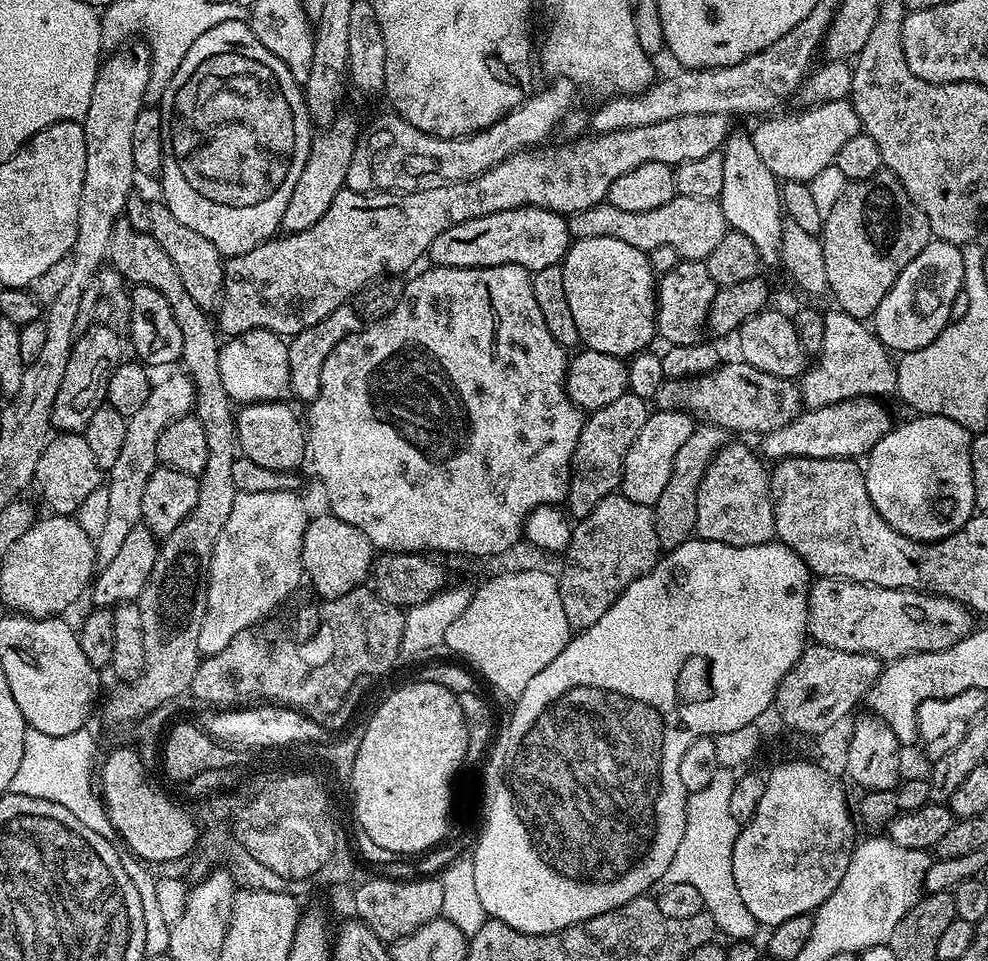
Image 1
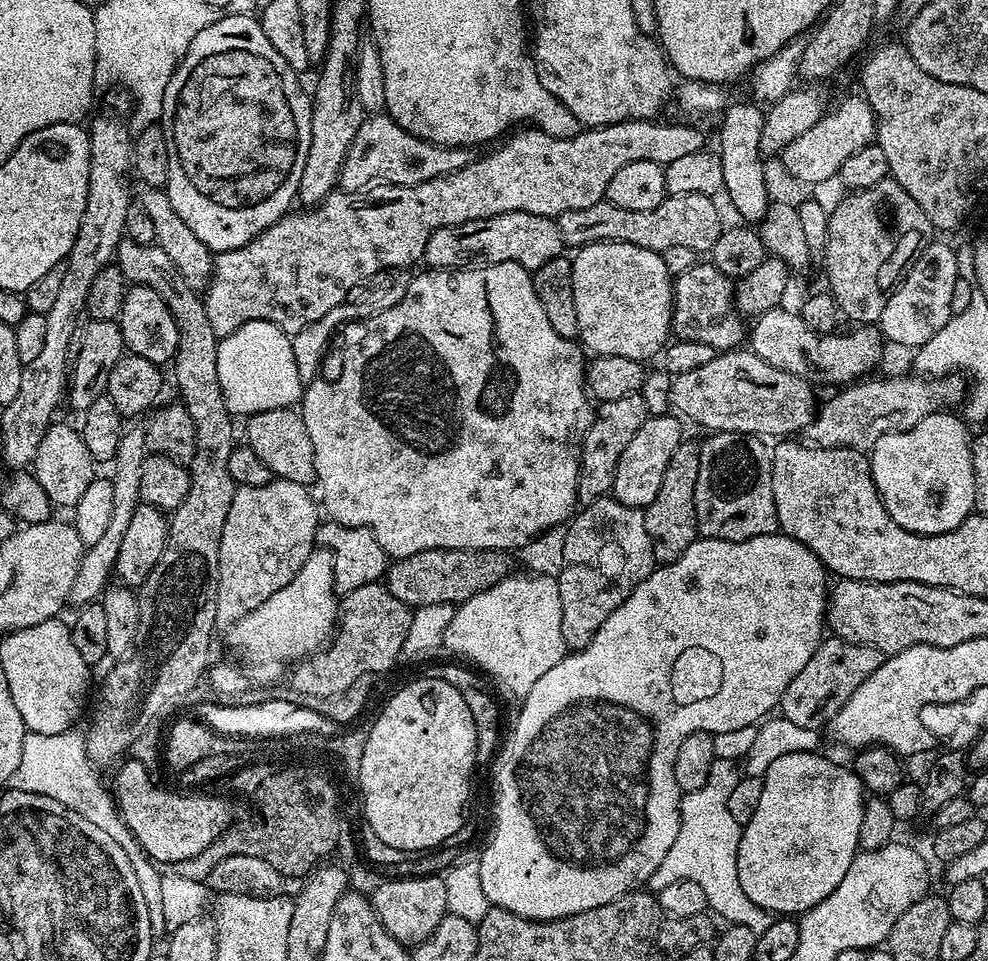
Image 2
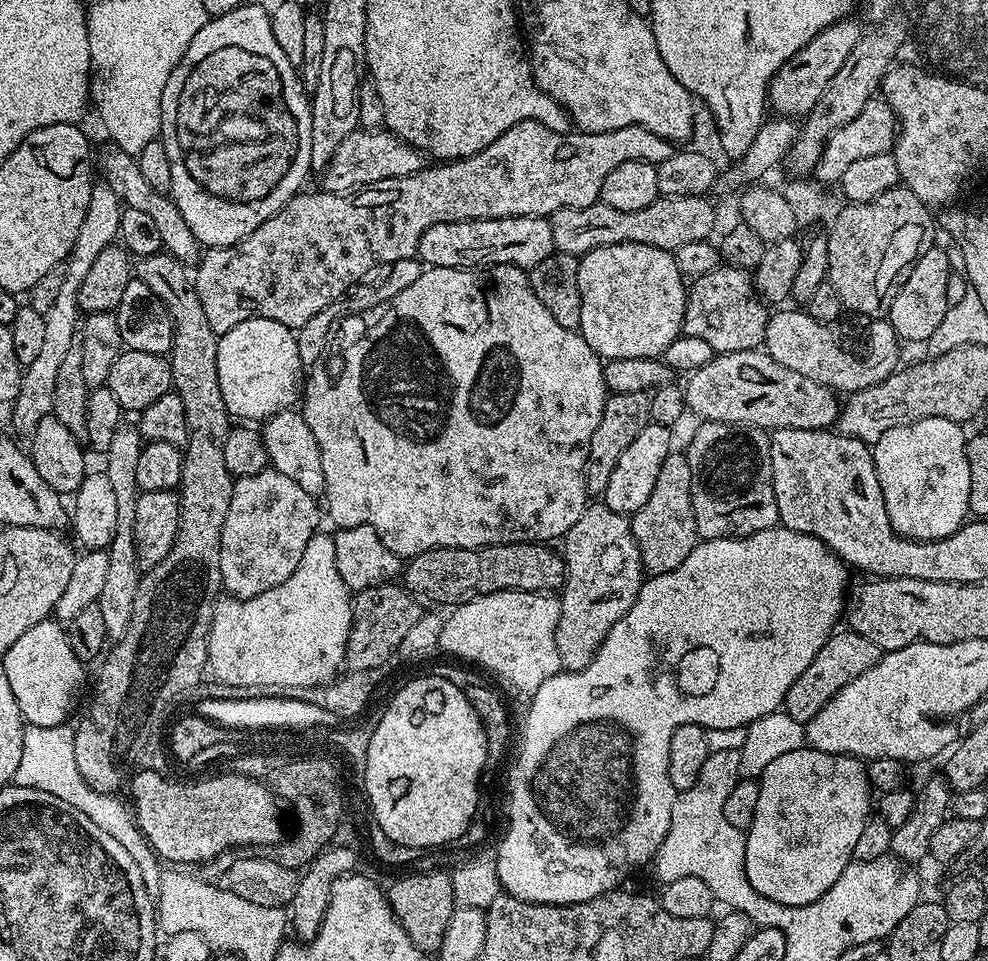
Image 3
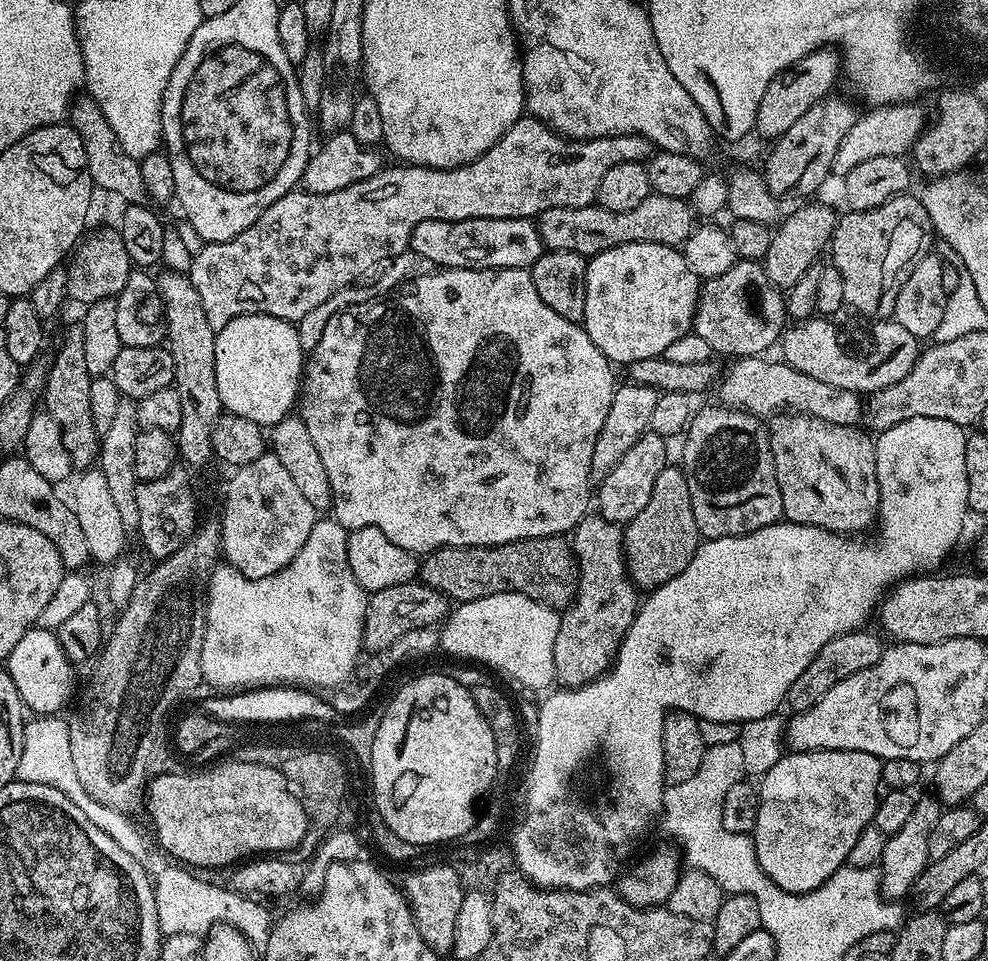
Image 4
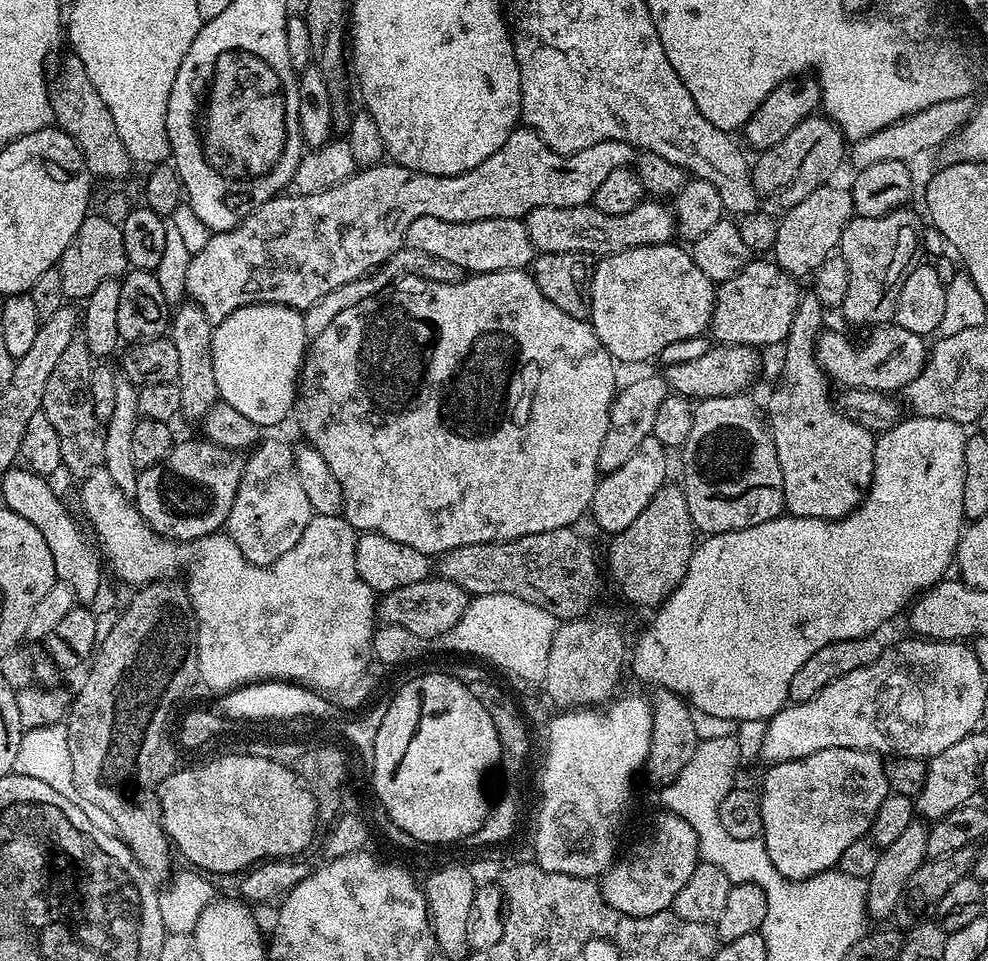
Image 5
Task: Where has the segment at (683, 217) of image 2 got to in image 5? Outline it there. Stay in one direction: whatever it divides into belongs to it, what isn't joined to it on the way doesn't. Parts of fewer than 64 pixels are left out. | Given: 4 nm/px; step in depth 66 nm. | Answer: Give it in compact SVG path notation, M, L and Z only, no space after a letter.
M656 198L641 200L634 210L627 214L602 214L602 210L593 208L588 204L574 206L573 208L559 208L558 206L538 206L530 210L523 217L526 234L530 236L530 242L537 253L542 252L581 252L593 258L603 258L614 252L630 250L638 246L654 246L655 244L667 244L677 235L676 218L673 209L667 203Z

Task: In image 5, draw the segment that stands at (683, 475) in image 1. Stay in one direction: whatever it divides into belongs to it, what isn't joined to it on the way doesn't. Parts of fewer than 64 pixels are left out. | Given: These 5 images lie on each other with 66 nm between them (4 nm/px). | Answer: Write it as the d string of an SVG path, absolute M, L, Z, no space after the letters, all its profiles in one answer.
M669 482L650 498L650 506L626 526L626 530L615 533L611 537L612 545L608 548L608 568L612 571L612 576L616 579L616 584L620 587L620 592L632 604L641 604L644 608L655 610L667 600L668 595L675 590L686 578L686 570L690 566L692 549L694 547L694 529L688 503L684 497L683 487L679 483Z

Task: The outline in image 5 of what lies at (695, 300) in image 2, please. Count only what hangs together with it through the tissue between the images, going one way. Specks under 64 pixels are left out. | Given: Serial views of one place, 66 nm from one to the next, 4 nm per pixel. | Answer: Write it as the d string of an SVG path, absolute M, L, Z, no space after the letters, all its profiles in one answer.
M749 259L747 266L734 274L732 280L719 281L710 325L710 336L716 344L737 344L764 350L767 344L780 346L787 340L802 288L776 263L768 261L767 264L764 260L767 259Z

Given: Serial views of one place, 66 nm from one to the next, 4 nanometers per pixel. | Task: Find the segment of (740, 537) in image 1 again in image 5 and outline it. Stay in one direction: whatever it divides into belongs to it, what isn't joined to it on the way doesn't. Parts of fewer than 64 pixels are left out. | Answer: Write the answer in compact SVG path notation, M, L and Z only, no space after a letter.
M751 395L719 396L706 398L693 407L694 426L690 426L690 438L686 438L684 455L684 497L690 510L692 527L705 537L717 536L723 532L742 530L770 522L784 511L784 487L782 466L778 466L778 454L774 450L772 433L768 430L766 416L756 409Z

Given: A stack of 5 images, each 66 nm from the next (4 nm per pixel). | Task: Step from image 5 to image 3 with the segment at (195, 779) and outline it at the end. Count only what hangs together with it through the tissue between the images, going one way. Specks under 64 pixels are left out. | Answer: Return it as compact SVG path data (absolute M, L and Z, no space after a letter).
M154 769L137 771L135 775L131 777L130 788L132 784L132 800L130 799L130 807L135 815L136 825L142 830L142 834L148 839L149 846L153 848L161 861L167 862L172 866L190 866L186 864L199 866L204 864L205 861L214 859L223 852L237 850L236 848L242 847L243 844L270 844L270 846L280 844L282 840L282 834L280 834L280 812L276 809L278 800L273 790L269 788L263 780L256 779L255 775L252 774L249 776L240 776L238 773L229 770L225 771L224 774L225 776L212 776L209 780L196 780L193 784L183 784L180 780L167 780L167 778L164 777L166 775Z

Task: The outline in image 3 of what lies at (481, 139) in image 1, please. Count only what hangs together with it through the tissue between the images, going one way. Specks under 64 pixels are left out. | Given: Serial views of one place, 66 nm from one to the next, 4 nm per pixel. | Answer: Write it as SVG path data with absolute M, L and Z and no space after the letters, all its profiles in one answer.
M357 130L346 134L334 158L324 167L322 173L323 191L351 194L362 188L383 185L385 182L401 180L426 167L425 153L419 148L410 146L402 138L387 130Z

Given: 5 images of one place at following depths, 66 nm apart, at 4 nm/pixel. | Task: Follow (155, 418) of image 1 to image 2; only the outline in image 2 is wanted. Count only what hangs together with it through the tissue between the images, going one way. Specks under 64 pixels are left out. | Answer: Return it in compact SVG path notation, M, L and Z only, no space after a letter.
M129 427L120 438L120 445L114 461L116 469L110 473L112 481L110 523L107 524L102 538L98 538L98 542L89 544L84 549L84 557L78 566L78 575L74 578L74 586L70 586L70 594L68 595L68 599L73 605L76 603L76 606L83 606L99 601L104 594L104 589L109 587L110 581L113 579L118 550L122 547L122 538L126 534L126 529L130 527L130 518L134 518L134 510L142 503L140 499L140 479L142 478L142 462L145 455L143 427Z

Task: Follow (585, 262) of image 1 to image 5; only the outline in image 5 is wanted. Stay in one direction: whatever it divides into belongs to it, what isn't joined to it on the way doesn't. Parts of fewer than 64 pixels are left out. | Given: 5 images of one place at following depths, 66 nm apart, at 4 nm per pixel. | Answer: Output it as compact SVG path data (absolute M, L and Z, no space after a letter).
M676 242L638 246L630 250L614 252L603 257L592 270L592 314L590 323L598 334L602 346L612 355L613 361L625 360L628 364L640 364L643 360L655 361L670 342L682 338L703 336L709 331L712 310L716 301L717 285L694 262L687 247L679 248Z

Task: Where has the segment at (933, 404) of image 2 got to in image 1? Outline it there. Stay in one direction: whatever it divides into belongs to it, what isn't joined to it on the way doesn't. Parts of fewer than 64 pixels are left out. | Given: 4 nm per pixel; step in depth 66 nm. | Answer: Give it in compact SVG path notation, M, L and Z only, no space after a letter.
M860 396L852 400L834 402L833 405L801 411L788 425L764 434L759 441L759 451L772 462L785 460L788 456L839 460L867 457L872 447L894 427L891 414L880 404L883 403L879 399Z

